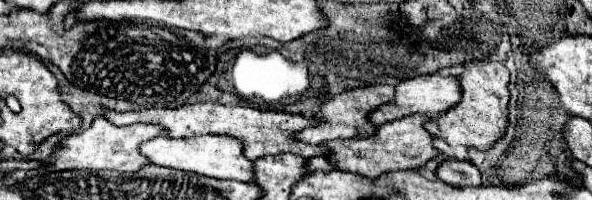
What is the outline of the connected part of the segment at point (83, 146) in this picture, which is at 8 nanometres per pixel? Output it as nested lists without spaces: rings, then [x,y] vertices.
[[[99,116],[93,120],[93,124],[79,132],[79,134],[71,134],[65,144],[51,156],[51,164],[55,170],[115,170],[115,172],[123,172],[123,174],[133,174],[141,168],[145,168],[149,162],[149,158],[145,158],[139,152],[139,146],[147,140],[153,140],[157,136],[161,136],[165,132],[163,126],[157,124],[131,124],[131,126],[115,126],[109,124],[107,118]]]

